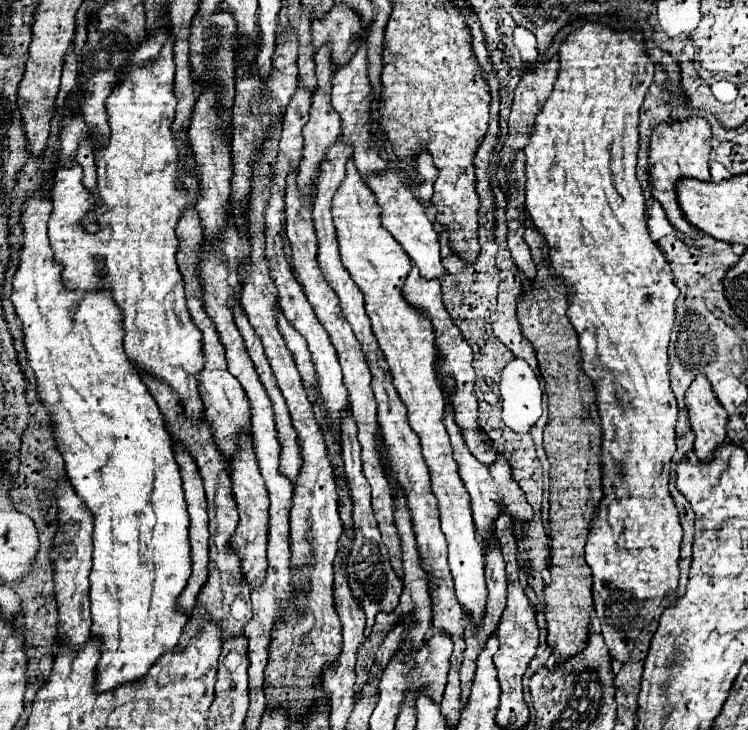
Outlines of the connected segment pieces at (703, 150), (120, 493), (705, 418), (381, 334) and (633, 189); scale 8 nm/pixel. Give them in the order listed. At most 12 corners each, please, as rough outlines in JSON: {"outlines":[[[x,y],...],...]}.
{"outlines":[[[705,118],[651,134],[653,198],[675,230],[697,236],[677,202],[683,178],[711,180]],[[29,198],[11,300],[95,522],[95,690],[179,642],[189,514],[109,292]],[[703,376],[685,404],[701,462],[727,436],[727,412]],[[349,160],[341,262],[421,440],[457,600],[485,614],[483,546],[443,426],[433,324],[411,258]],[[587,24],[525,146],[601,416],[613,660],[679,580],[673,274],[641,32]]]}

